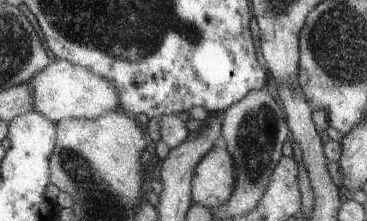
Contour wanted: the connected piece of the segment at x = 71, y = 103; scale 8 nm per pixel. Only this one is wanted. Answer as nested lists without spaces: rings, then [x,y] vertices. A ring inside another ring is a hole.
[[[59,58],[42,67],[27,83],[32,89],[33,110],[53,123],[61,118],[93,120],[105,112],[120,109],[116,87],[111,81]]]

